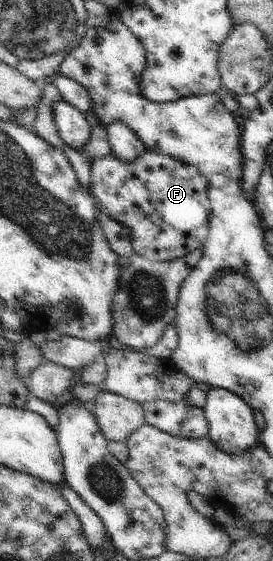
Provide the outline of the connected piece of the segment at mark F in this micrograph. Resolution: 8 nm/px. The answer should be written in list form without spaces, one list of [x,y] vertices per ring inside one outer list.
[[[148,150],[140,159],[131,161],[130,163],[121,160],[115,153],[104,159],[96,159],[92,162],[92,191],[97,196],[104,210],[110,214],[118,223],[123,223],[132,230],[132,244],[136,254],[142,257],[150,258],[154,261],[174,261],[192,254],[198,248],[205,249],[210,239],[210,216],[211,216],[211,201],[210,201],[210,178],[194,164],[184,163],[182,160],[171,155],[164,155],[160,152]]]

